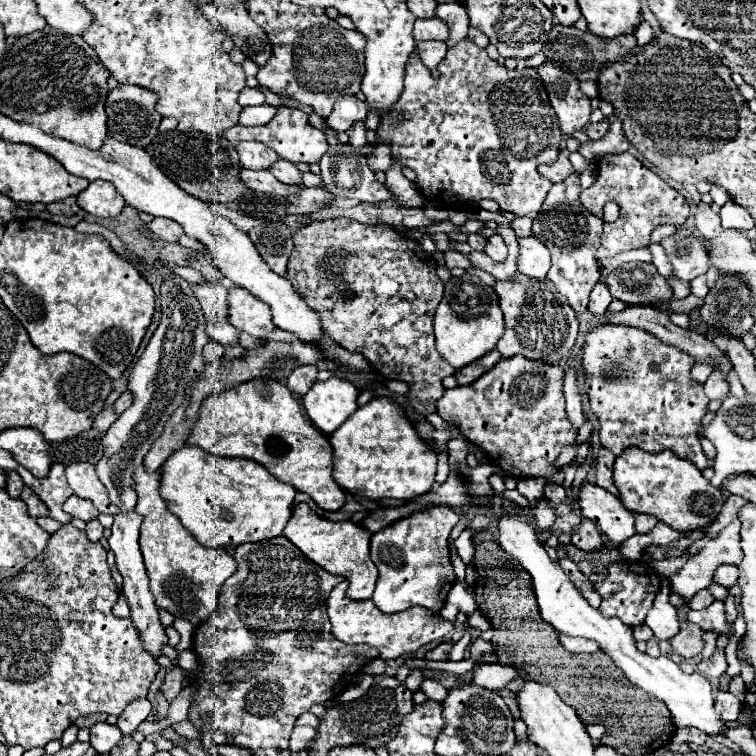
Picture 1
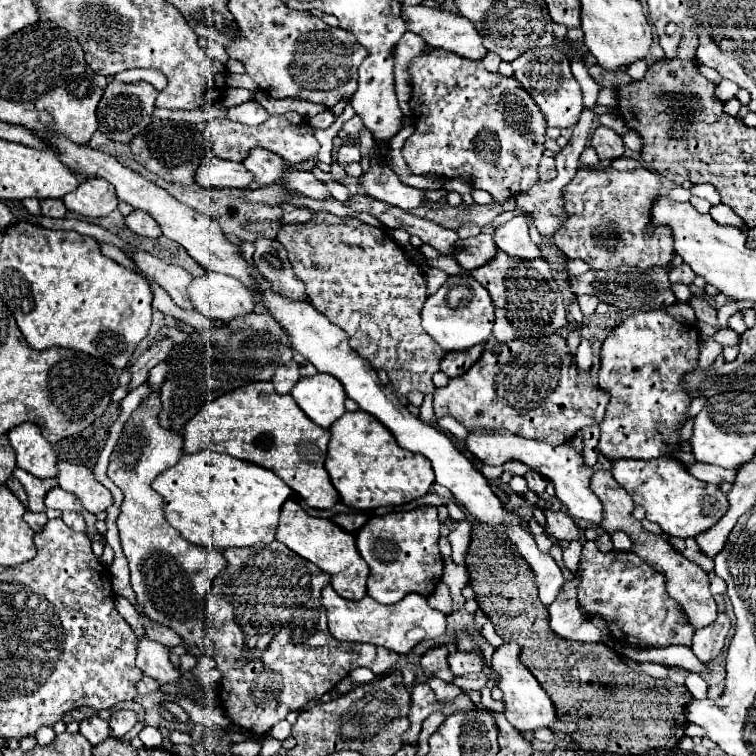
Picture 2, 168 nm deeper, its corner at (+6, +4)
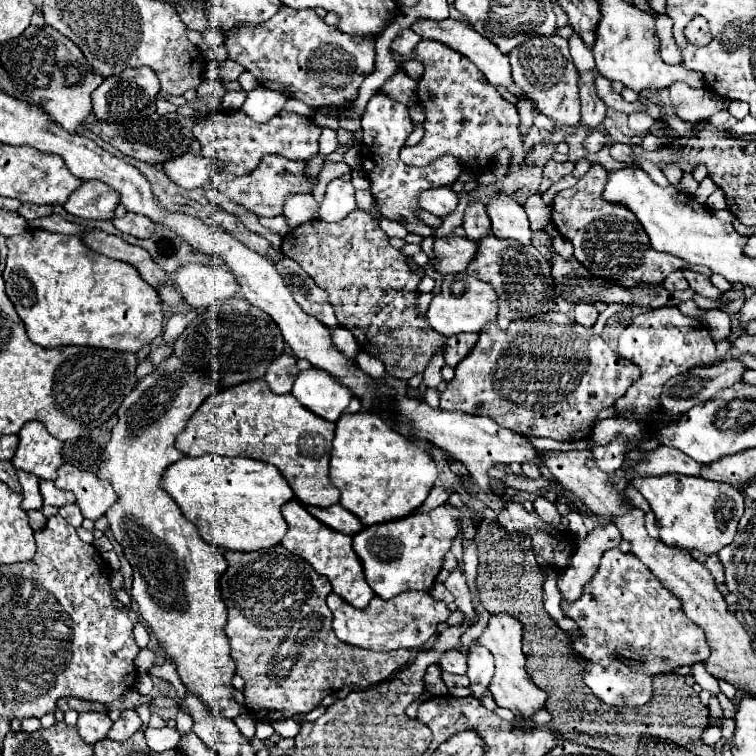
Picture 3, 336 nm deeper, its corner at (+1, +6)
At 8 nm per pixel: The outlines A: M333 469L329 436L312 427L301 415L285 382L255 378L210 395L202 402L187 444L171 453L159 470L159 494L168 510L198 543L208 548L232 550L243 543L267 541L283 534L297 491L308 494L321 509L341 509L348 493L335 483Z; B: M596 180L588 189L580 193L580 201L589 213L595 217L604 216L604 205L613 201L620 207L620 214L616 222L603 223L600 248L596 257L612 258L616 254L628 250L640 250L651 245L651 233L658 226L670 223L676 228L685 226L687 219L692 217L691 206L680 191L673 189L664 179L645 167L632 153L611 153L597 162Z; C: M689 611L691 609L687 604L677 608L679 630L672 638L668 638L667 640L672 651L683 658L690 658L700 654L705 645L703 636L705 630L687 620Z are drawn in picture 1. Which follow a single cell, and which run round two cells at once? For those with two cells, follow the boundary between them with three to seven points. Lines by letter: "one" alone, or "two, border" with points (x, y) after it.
A: two, border (187, 444), (194, 444), (219, 456), (256, 460), (271, 474), (290, 483), (297, 490)
B: one
C: one

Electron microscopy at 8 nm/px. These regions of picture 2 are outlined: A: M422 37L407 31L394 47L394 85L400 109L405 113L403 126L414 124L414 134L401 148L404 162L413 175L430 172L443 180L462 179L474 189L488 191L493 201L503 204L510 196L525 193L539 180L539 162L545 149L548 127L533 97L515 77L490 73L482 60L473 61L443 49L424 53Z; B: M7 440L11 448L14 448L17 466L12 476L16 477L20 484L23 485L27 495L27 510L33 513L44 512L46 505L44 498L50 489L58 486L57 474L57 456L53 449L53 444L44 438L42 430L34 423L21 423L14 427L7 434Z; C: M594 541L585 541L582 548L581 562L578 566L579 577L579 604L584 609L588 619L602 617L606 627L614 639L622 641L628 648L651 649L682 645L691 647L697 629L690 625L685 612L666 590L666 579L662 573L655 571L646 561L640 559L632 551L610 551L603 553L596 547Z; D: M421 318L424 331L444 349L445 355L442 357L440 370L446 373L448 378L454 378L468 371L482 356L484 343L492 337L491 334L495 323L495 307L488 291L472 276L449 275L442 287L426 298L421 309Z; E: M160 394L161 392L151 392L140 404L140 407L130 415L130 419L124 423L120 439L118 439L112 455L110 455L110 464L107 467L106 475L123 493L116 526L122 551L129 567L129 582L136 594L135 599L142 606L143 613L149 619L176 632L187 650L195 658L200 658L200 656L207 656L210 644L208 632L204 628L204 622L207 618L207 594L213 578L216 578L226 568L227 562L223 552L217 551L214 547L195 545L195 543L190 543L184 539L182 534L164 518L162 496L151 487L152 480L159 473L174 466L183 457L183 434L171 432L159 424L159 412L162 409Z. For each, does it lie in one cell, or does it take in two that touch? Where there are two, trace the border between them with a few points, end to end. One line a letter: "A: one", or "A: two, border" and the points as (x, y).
A: two, border (423, 51), (408, 65), (410, 84), (408, 108), (410, 111), (409, 117), (412, 122)
B: two, border (17, 466), (39, 478), (54, 478)
C: one
D: two, border (483, 344), (478, 343), (471, 347), (462, 348), (459, 351), (445, 352)
E: one

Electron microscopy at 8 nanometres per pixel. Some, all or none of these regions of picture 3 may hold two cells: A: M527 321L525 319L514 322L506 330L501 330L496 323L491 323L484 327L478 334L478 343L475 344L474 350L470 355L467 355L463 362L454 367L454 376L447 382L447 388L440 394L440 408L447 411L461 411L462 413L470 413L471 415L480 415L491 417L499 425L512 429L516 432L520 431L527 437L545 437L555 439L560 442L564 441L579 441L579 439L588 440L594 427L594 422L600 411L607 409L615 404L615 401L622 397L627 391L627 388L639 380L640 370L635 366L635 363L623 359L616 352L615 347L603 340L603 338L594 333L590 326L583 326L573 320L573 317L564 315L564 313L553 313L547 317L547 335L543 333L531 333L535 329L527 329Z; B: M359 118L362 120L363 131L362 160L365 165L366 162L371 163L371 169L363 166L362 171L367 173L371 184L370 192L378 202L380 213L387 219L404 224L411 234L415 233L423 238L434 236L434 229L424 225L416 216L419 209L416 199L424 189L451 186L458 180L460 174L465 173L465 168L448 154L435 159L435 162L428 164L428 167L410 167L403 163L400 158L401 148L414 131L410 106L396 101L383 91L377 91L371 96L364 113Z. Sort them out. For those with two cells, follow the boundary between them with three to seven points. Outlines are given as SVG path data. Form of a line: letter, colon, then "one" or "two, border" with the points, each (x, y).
A: one
B: one

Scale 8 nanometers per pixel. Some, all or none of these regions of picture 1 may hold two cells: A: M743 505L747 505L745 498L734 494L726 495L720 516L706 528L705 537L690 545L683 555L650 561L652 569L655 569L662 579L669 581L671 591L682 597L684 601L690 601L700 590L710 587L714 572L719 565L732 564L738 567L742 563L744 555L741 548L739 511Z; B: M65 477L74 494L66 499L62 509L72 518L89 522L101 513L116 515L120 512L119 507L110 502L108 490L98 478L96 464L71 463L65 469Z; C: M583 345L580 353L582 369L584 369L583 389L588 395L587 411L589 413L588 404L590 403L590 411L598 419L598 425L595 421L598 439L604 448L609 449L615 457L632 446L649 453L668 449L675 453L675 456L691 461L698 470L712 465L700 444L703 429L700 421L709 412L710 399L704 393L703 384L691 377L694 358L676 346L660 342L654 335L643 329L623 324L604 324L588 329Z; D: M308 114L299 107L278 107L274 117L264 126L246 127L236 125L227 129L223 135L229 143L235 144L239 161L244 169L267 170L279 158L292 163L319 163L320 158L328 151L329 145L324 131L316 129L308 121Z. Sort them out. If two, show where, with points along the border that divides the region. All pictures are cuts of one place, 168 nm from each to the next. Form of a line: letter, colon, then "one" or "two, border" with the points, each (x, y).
A: one
B: two, border (74, 494), (87, 498), (100, 513)
C: one
D: two, border (235, 144), (240, 140), (258, 140), (270, 148), (278, 158)

